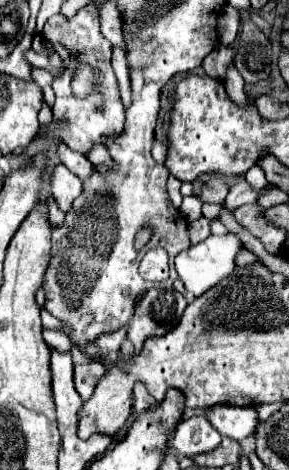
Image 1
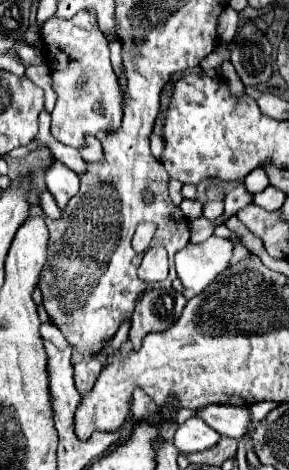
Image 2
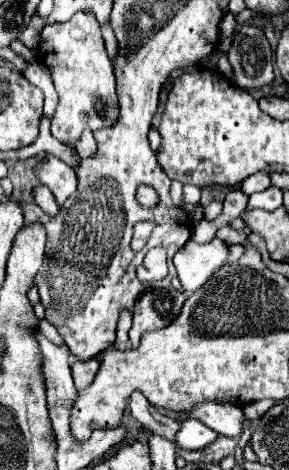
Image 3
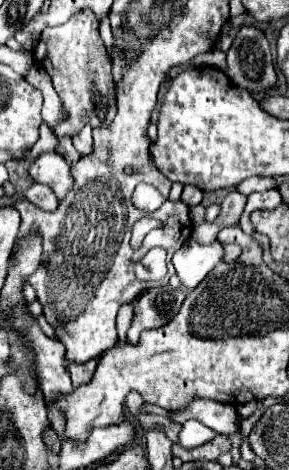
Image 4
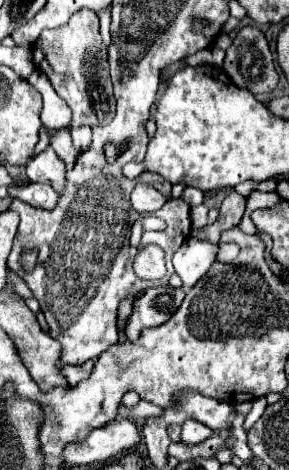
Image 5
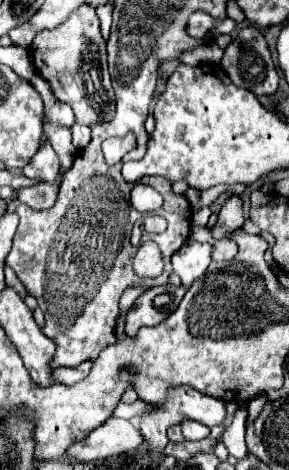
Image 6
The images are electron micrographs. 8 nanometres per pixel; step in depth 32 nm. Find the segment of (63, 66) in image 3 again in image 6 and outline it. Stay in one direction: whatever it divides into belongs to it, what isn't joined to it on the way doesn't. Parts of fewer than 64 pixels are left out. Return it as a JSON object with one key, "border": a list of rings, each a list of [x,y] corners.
{"border":[[[82,6],[54,30],[44,30],[32,42],[36,70],[50,82],[58,100],[66,102],[76,116],[76,124],[90,124],[88,118],[112,118],[116,110],[114,90],[110,84],[106,42],[102,40],[94,8]]]}

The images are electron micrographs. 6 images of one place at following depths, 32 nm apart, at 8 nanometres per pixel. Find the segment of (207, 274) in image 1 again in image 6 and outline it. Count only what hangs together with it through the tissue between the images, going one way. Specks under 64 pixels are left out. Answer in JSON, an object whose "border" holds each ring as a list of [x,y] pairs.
{"border":[[[186,240],[184,246],[172,256],[172,268],[180,276],[184,288],[190,288],[192,282],[208,270],[210,262],[212,262],[212,246],[196,240]]]}

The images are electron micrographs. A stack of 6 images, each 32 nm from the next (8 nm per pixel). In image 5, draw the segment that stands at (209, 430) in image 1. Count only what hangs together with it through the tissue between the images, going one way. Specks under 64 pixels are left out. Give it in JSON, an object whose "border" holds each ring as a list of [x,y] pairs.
{"border":[[[186,420],[182,424],[182,444],[186,444],[186,446],[200,444],[200,442],[212,438],[212,436],[214,436],[214,432],[208,426],[204,426],[196,420]]]}

